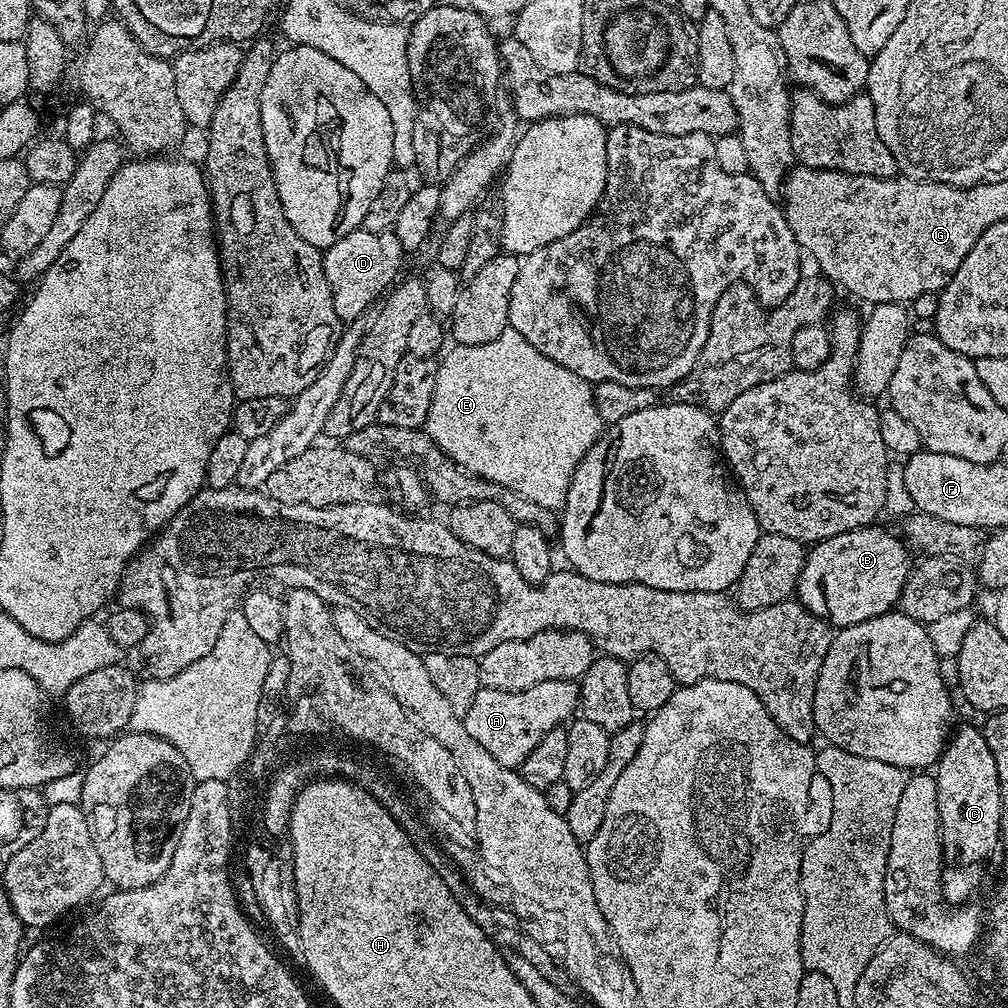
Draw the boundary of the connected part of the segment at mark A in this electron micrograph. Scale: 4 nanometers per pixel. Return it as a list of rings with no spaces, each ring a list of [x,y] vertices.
[[[571,679],[546,680],[520,691],[481,686],[474,694],[463,721],[471,736],[500,765],[516,770],[547,732],[561,727],[573,715],[571,712],[577,711],[579,703],[580,689]]]

